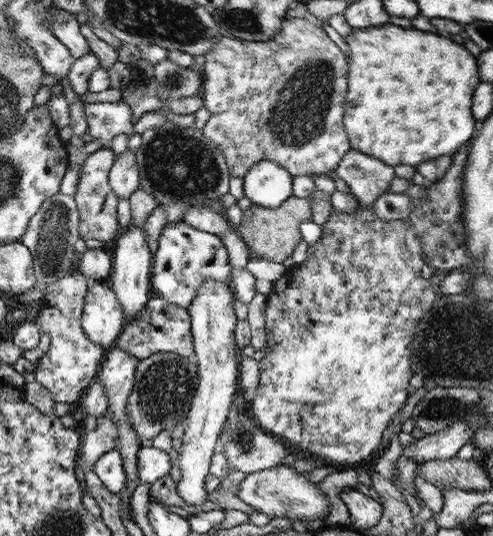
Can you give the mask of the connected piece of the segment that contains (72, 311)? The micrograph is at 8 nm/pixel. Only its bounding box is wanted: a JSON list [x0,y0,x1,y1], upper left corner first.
[34,274,108,404]

